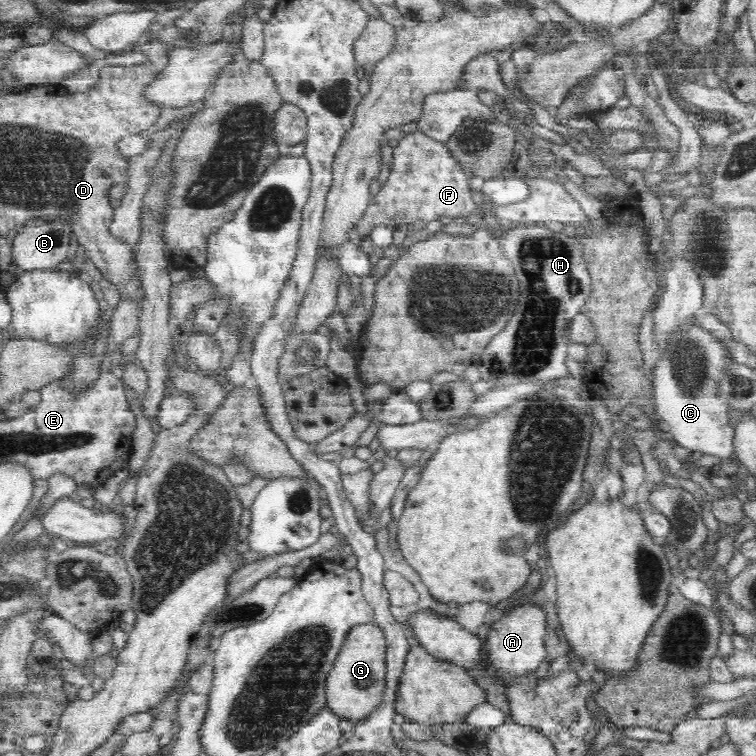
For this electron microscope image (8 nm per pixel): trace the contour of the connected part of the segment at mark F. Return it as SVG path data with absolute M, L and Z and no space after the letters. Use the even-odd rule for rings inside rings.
M405 133L393 150L392 174L372 198L363 218L360 218L356 232L361 240L367 240L374 228L381 225L396 227L411 224L415 220L438 221L440 217L453 220L466 218L474 212L483 215L484 205L473 200L469 188L470 176L450 154L445 143L438 142L424 133Z

